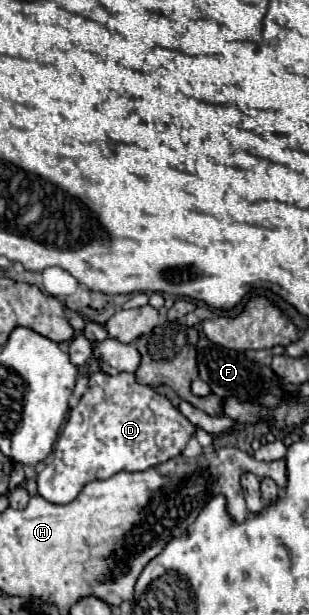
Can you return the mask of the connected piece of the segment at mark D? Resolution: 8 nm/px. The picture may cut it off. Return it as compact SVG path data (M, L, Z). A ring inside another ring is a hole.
M95 372L89 378L87 392L81 396L79 404L69 412L69 422L55 444L53 460L37 476L39 494L53 504L69 504L77 498L77 494L87 482L105 480L117 472L149 470L161 462L179 456L193 434L195 426L191 428L191 422L177 408L173 408L167 398L157 394L153 388L139 384L133 374L123 372L117 376L109 376L105 372Z

